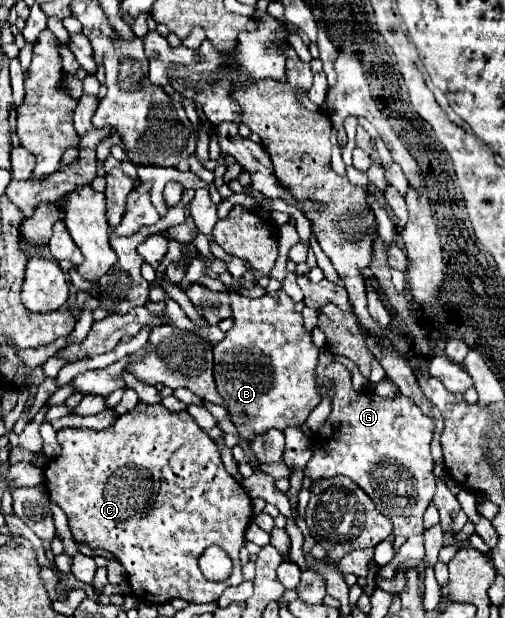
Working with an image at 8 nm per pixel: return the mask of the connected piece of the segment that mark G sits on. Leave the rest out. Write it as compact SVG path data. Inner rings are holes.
M340 362L330 364L328 368L318 366L316 372L318 372L316 378L318 378L320 394L324 394L328 382L334 380L336 396L332 400L330 418L320 426L320 432L314 436L314 456L310 458L304 474L312 480L330 478L338 474L352 478L376 502L382 514L386 514L392 520L394 536L408 538L412 534L422 534L424 532L422 516L436 492L436 478L432 474L434 460L430 454L430 442L434 434L432 418L424 416L422 410L410 398L404 398L402 394L398 394L396 398L380 398L378 394L372 394L372 392L354 392L350 374L346 366L342 366Z

